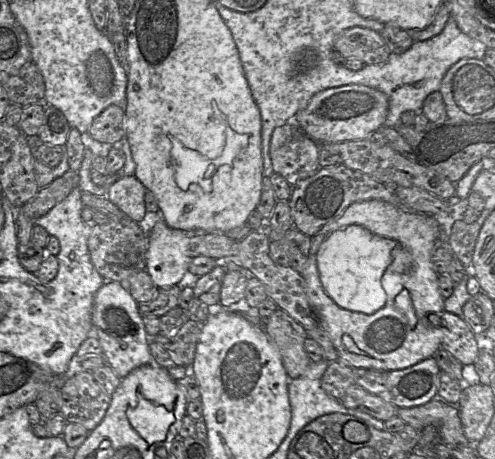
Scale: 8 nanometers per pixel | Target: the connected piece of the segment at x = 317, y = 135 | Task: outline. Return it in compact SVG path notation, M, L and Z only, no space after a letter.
M349 84L315 94L293 121L317 143L355 141L365 139L382 128L388 108L388 97L385 93L368 86Z

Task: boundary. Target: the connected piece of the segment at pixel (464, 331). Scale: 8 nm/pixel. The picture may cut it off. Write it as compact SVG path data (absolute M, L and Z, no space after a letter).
M443 311L443 339L441 347L463 366L474 364L479 355L479 337L462 316Z

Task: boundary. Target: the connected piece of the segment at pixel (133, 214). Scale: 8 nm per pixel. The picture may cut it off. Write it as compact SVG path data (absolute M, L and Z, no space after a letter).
M124 176L108 189L107 198L135 222L142 222L147 214L146 188L135 176Z

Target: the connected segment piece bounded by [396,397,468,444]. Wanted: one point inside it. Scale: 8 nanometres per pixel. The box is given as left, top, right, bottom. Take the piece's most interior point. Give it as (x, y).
(436, 412)

